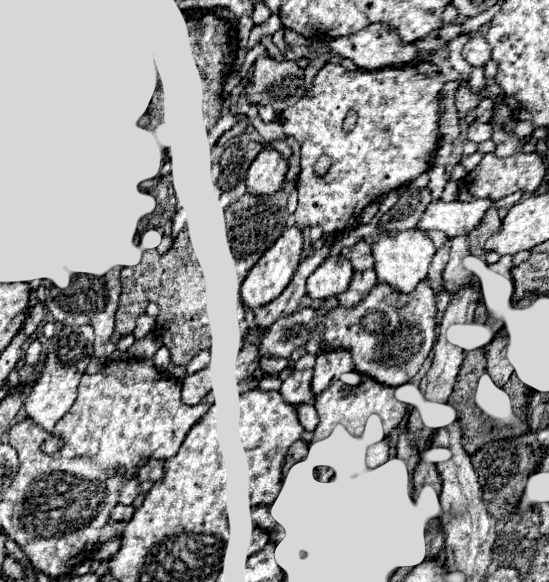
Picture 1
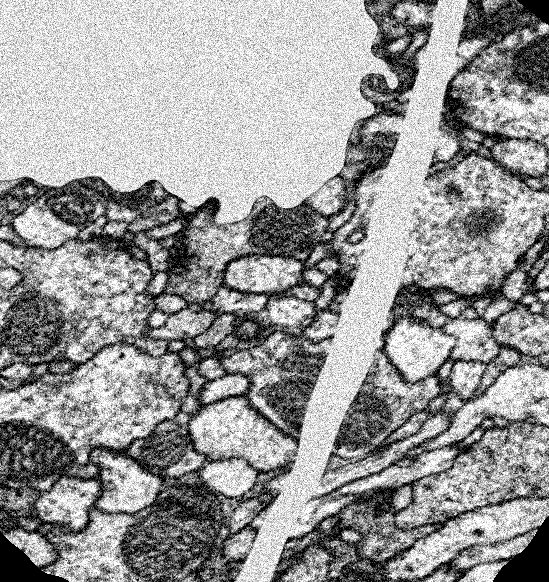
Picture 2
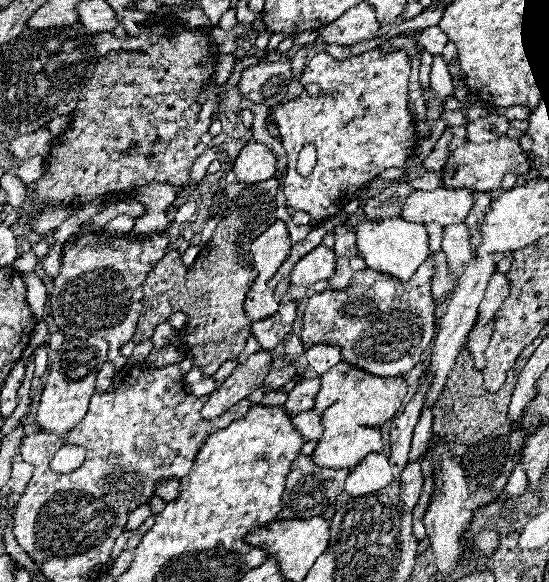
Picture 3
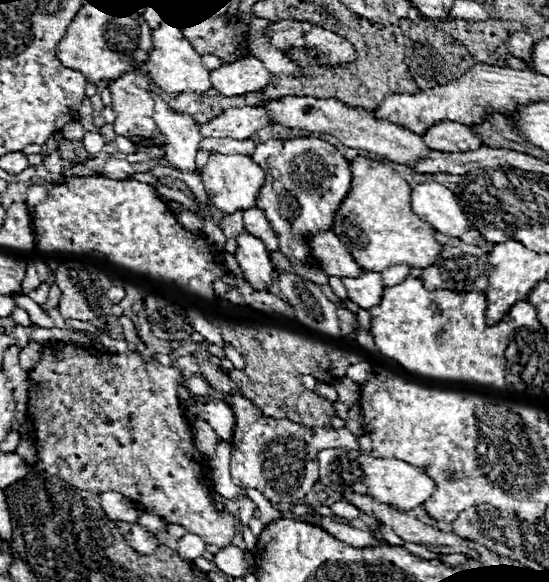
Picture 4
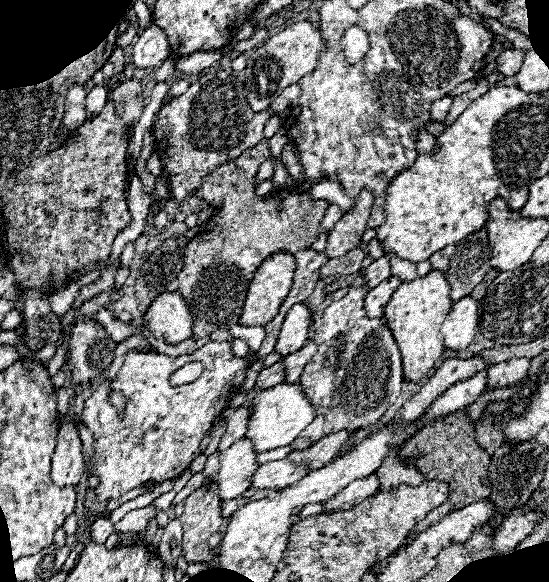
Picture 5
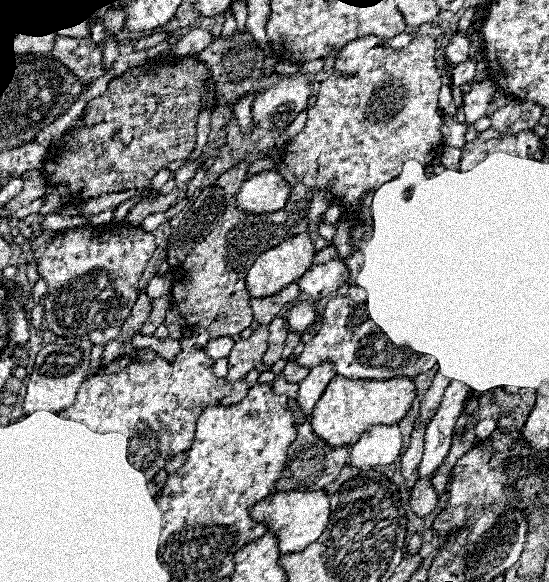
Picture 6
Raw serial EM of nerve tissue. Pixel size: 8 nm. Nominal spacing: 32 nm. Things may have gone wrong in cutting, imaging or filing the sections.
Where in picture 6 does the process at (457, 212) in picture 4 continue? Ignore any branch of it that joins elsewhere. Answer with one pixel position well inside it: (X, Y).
(381, 445)

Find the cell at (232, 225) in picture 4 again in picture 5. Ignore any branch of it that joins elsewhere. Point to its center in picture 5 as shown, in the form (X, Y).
(271, 376)

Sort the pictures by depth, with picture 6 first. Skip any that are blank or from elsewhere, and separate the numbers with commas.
6, 2, 5, 3, 1, 4

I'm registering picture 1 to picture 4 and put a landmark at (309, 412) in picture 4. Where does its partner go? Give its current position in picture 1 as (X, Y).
(125, 311)

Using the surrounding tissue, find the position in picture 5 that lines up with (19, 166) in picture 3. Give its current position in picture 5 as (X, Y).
(88, 93)

